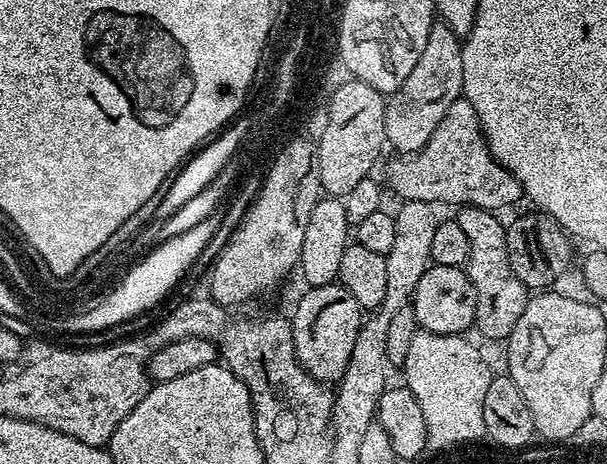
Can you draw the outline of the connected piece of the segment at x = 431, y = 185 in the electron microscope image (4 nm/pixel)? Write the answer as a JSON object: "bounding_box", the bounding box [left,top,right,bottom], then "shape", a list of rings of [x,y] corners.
{"bounding_box":[389,96,523,212],"shape":[[[464,96],[457,98],[455,104],[451,104],[451,108],[447,108],[443,120],[439,120],[439,128],[435,128],[431,140],[427,140],[427,144],[423,144],[421,150],[416,154],[397,156],[394,159],[389,166],[389,186],[398,194],[398,199],[407,202],[430,204],[446,202],[447,205],[453,206],[452,208],[478,206],[480,210],[502,212],[501,210],[515,205],[523,198],[519,180],[515,180],[515,176],[511,172],[507,172],[507,168],[500,166],[491,156],[489,146],[485,143],[485,135],[481,132],[479,116]]]}

